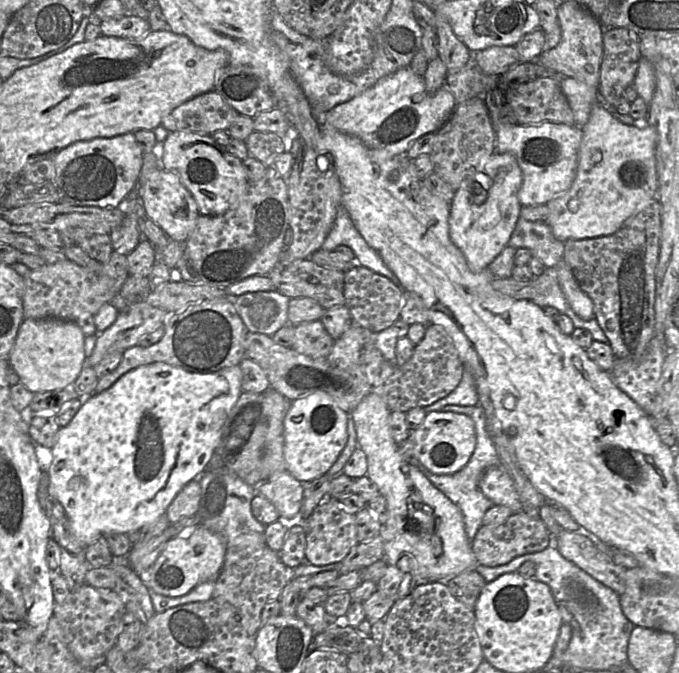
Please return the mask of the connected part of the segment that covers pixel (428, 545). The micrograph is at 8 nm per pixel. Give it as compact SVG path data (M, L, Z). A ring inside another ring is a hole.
M369 394L352 411L354 426L361 448L367 458L367 476L378 487L388 504L388 520L382 526L380 535L384 540L384 559L388 565L395 565L404 572L410 572L416 585L434 581L446 583L458 574L474 570L478 565L472 551L472 541L466 535L463 516L459 508L414 465L407 461L394 441L389 424L391 411L377 394Z

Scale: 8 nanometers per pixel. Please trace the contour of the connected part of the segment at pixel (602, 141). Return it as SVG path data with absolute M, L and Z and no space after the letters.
M598 99L589 120L581 127L583 136L579 149L576 176L571 187L553 198L546 205L549 215L545 221L553 235L560 241L595 238L615 233L625 221L658 198L658 177L656 170L656 132L647 123L627 125L619 121Z

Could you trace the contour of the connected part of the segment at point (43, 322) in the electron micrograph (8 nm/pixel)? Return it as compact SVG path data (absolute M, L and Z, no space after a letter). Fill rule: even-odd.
M58 318L23 319L8 355L19 382L32 393L70 388L81 372L86 356L84 338L76 322Z

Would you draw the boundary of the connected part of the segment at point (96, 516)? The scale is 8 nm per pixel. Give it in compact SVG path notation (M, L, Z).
M155 362L139 366L125 373L105 391L84 398L74 418L69 424L58 430L56 441L51 448L52 462L46 472L49 493L64 507L75 537L86 547L110 532L129 533L140 530L143 526L155 522L166 513L167 508L182 488L206 471L207 464L220 442L226 419L242 392L242 373L239 365L212 373L196 373L166 363Z

